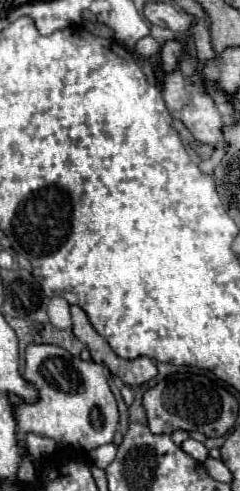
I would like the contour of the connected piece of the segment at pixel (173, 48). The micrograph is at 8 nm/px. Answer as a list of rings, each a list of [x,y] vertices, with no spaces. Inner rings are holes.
[[[169,40],[163,46],[163,52],[161,52],[161,68],[163,68],[163,74],[171,74],[175,70],[179,52],[181,52],[181,42],[177,42],[177,40]]]

